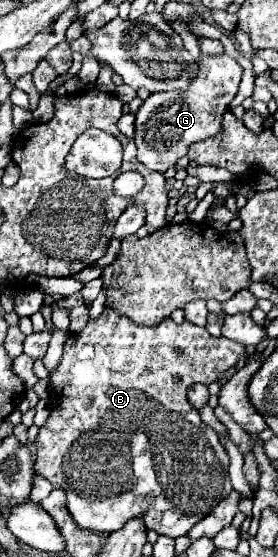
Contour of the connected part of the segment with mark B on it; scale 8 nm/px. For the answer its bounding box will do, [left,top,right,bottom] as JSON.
[34,308,246,536]

